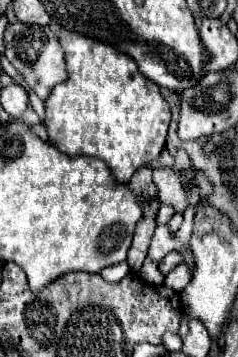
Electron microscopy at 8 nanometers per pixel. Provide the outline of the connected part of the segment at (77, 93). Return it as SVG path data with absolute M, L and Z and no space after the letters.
M59 28L57 36L65 52L67 80L57 84L57 88L53 88L53 92L49 94L45 102L45 112L47 112L45 126L49 130L51 142L65 154L93 156L107 162L107 166L111 168L113 176L119 182L129 182L133 172L147 162L155 162L161 148L165 146L167 126L171 120L171 108L161 96L159 86L147 80L139 72L139 66L131 56L119 52L117 48L101 40L93 40L85 34L69 32L65 28Z

